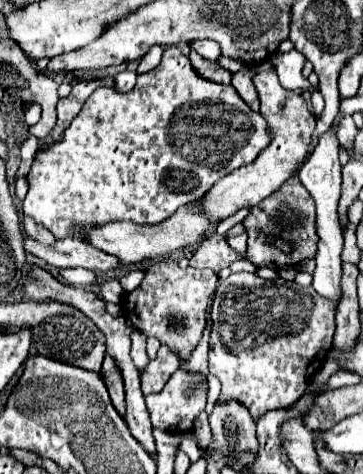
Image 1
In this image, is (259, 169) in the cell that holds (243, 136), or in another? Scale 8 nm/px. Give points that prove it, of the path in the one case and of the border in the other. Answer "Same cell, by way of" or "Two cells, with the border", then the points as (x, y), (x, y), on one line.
Two cells, with the border (231, 174), (239, 169), (239, 167), (252, 163), (257, 158), (257, 155), (265, 147), (269, 146), (270, 135), (266, 121), (262, 116)

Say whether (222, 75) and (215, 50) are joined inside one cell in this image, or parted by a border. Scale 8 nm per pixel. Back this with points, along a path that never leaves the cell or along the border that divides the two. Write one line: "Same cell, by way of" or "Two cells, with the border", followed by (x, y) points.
Two cells, with the border (191, 48), (195, 49), (195, 51), (197, 51), (197, 53), (201, 55), (201, 57), (204, 57), (205, 59), (210, 59), (211, 61), (217, 61)

